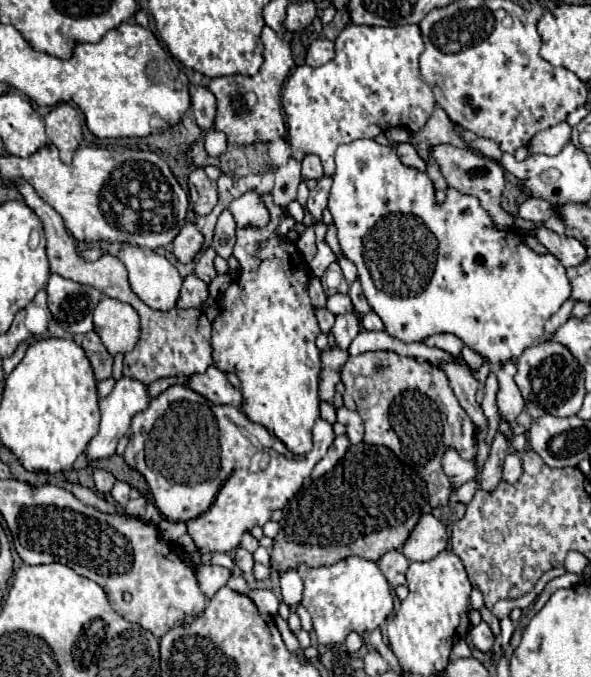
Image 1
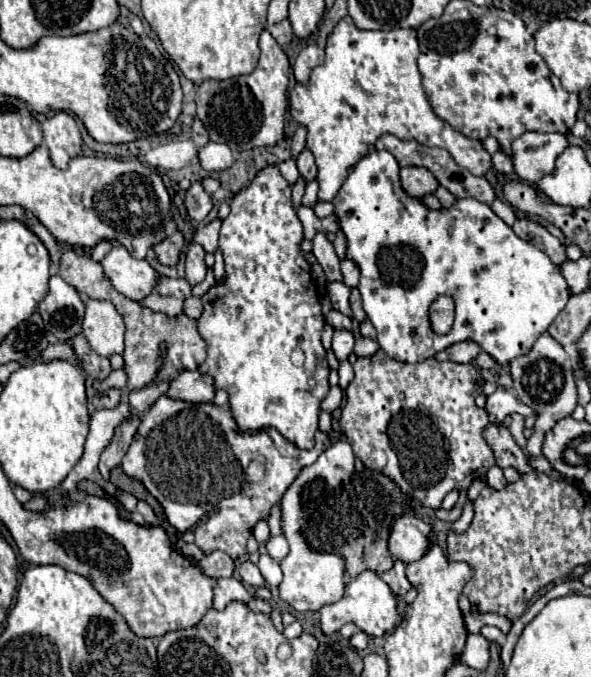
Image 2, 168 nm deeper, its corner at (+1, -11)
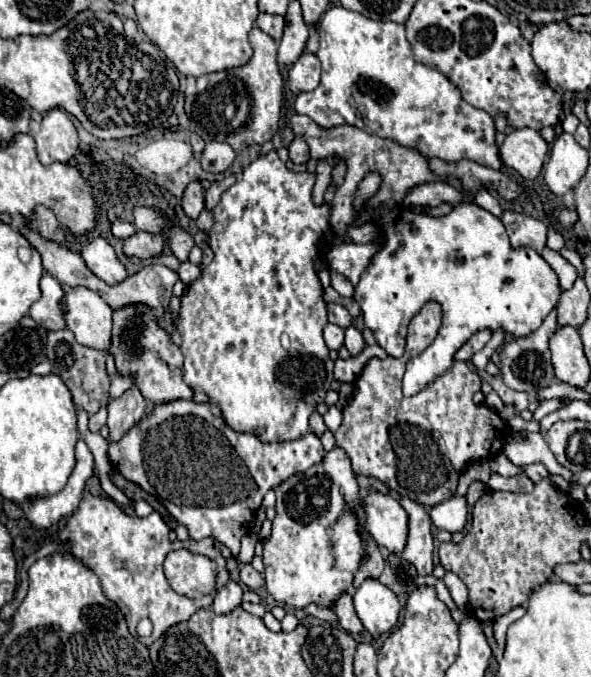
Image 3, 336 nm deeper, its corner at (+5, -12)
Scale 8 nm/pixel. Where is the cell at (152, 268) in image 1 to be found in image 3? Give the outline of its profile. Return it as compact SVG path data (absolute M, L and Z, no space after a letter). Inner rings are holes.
M103 238L91 240L81 250L81 256L83 256L87 268L107 284L119 284L129 276L127 268L117 258L113 246L109 242L105 242Z

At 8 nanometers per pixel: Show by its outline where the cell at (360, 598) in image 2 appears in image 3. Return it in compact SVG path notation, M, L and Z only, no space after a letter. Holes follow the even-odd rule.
M367 578L355 590L353 606L361 624L371 636L389 632L397 624L401 612L397 596L387 586L383 586L379 580L373 578Z

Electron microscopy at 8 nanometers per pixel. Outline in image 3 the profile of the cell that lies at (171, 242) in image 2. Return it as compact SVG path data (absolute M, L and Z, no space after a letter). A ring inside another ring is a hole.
M137 232L123 244L123 252L127 256L137 256L137 258L155 258L163 252L165 248L165 238L161 234L149 234L149 232Z

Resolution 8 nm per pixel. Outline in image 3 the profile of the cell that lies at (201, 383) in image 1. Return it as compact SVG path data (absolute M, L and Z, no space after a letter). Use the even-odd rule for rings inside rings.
M143 304L135 306L125 306L113 312L113 342L109 352L115 356L117 372L119 374L131 374L135 376L135 386L141 390L145 398L149 398L155 404L169 402L169 400L179 400L179 398L193 398L193 390L183 382L183 354L181 350L171 342L169 334L157 326L157 316L151 308Z

